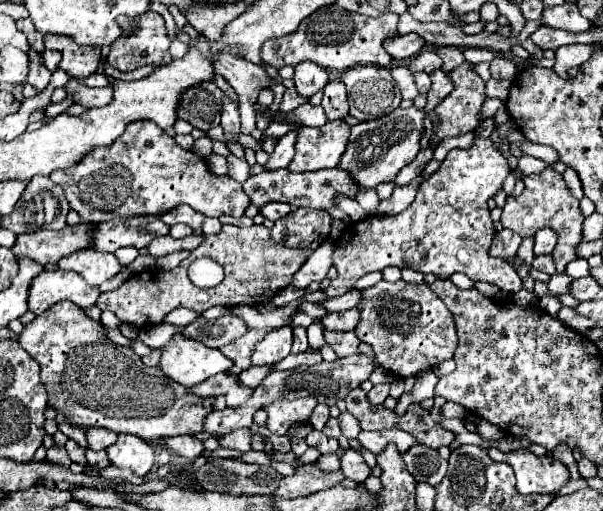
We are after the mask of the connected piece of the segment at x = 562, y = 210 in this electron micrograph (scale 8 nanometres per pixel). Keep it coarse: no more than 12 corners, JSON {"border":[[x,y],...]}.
{"border":[[560,172],[524,178],[508,198],[502,226],[522,238],[550,226],[564,274],[582,242],[580,202]]}

